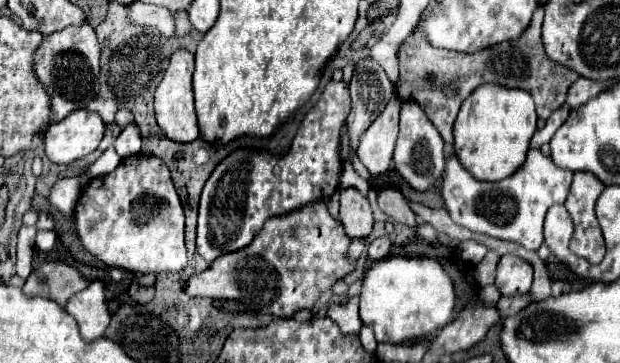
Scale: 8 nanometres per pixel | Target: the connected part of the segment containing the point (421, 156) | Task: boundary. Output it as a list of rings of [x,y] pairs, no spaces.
[[[414,100],[404,102],[400,110],[400,134],[394,148],[394,168],[414,190],[420,192],[428,190],[444,172],[444,140]]]

